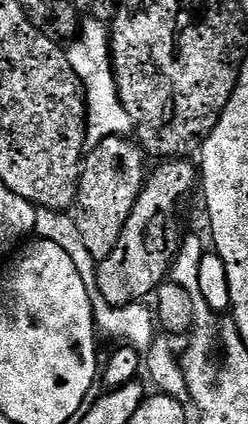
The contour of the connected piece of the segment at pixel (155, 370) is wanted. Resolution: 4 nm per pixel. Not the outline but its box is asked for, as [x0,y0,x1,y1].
[35,208,189,403]

